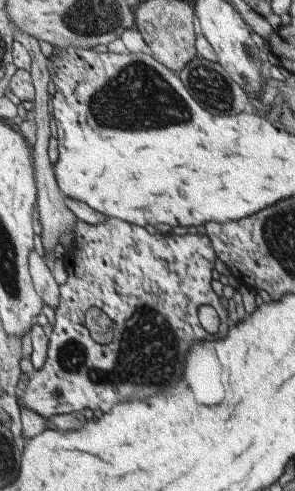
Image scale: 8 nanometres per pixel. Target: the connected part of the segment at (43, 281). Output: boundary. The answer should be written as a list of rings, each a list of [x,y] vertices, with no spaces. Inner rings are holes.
[[[33,251],[30,257],[30,268],[37,286],[38,291],[46,303],[56,309],[63,301],[63,285],[55,279],[51,267],[47,265],[47,259],[39,253]]]

